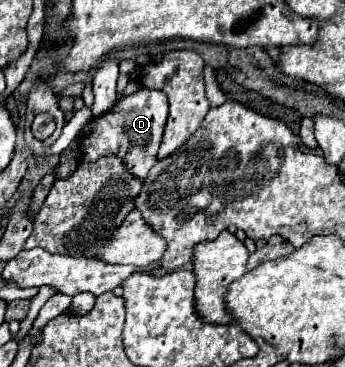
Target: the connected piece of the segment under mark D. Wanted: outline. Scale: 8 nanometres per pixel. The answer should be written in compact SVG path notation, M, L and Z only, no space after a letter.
M141 88L139 92L125 96L101 118L93 118L85 128L83 140L83 158L97 160L99 156L117 154L137 178L145 178L157 162L157 150L161 146L163 130L167 122L167 96L161 90Z

